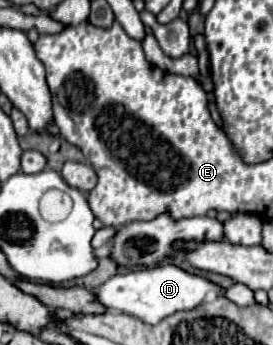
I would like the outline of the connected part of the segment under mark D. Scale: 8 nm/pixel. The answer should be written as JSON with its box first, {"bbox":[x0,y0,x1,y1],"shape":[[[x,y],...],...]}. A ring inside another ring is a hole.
{"bbox":[93,264,227,324],"shape":[[[163,264],[155,268],[143,268],[143,270],[131,270],[127,274],[117,274],[103,286],[97,286],[93,292],[97,294],[99,302],[105,304],[109,310],[119,310],[123,314],[131,314],[135,318],[141,318],[147,324],[157,324],[163,318],[167,318],[173,312],[193,310],[197,308],[209,292],[217,292],[219,296],[225,296],[227,288],[201,278],[193,276],[175,264]]]}

